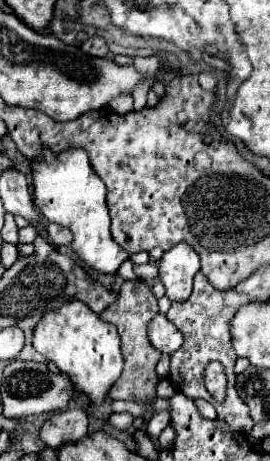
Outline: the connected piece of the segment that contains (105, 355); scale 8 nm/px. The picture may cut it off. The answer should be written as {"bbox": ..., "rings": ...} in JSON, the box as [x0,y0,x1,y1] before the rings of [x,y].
{"bbox":[34,302,124,404],"rings":[[[68,302],[68,306],[62,306],[52,314],[44,314],[44,318],[38,322],[34,330],[34,348],[52,360],[60,372],[68,374],[74,388],[84,392],[90,402],[102,404],[112,384],[120,378],[124,366],[118,338],[118,330],[100,320],[98,314],[92,314],[84,302]]]}

